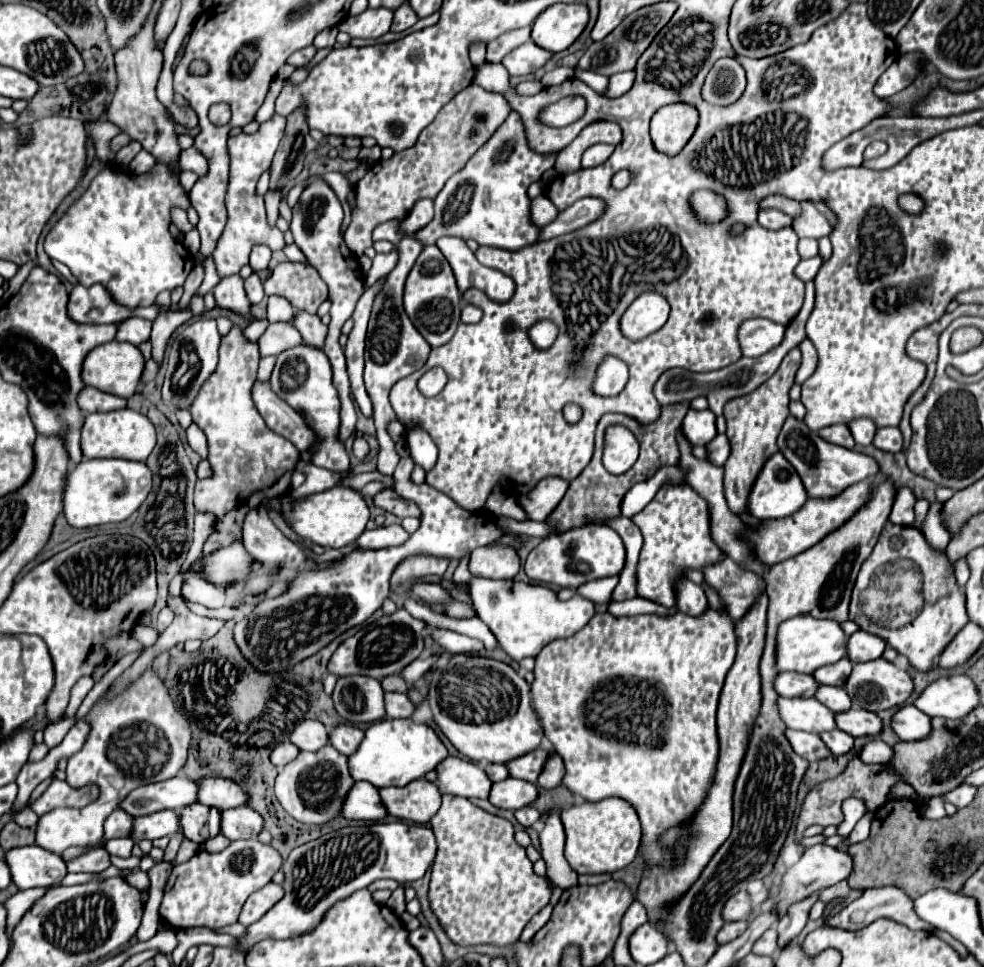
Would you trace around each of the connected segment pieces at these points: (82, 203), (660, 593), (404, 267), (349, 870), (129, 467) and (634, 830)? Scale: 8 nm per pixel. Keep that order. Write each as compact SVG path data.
M106 165L92 181L90 189L82 195L82 199L78 199L58 221L58 225L54 225L52 233L44 241L44 249L50 259L64 263L80 285L90 287L100 283L108 289L116 303L128 309L150 307L160 291L182 287L194 267L190 251L168 231L170 209L174 205L188 209L190 201L184 189L178 185L178 179L166 169L166 165L156 165L154 175L126 175L116 165Z
M668 485L660 489L656 497L634 517L638 523L644 545L636 569L636 591L638 597L654 601L662 607L674 607L674 581L680 577L684 567L700 569L726 557L710 539L710 515L708 505L690 485Z
M404 237L398 243L398 253L400 253L400 261L394 267L394 271L390 275L386 275L384 281L384 289L378 293L378 297L374 299L374 307L372 307L372 317L370 317L370 325L368 325L368 339L366 339L366 369L364 369L364 383L366 383L366 391L374 403L374 423L376 423L376 437L380 443L380 453L378 453L378 463L376 469L382 475L392 475L396 465L398 465L398 453L394 449L394 443L388 435L388 423L390 421L400 421L388 401L388 393L390 387L416 371L416 367L424 365L428 361L430 355L430 345L426 343L426 339L418 333L418 329L412 325L412 321L408 319L404 305L402 305L402 293L404 293L404 279L408 275L408 271L412 269L416 257L420 255L424 243L420 239L414 237Z
M390 821L360 827L344 827L322 835L306 845L296 847L286 859L282 871L286 875L286 895L254 925L246 937L238 939L244 949L250 949L262 939L292 939L312 931L340 899L366 889L378 879L394 879L400 885L424 877L436 857L436 839L432 829L424 825Z
M84 459L70 467L64 481L62 503L64 517L70 527L98 527L106 523L120 523L128 519L150 493L152 477L144 463L124 459Z
M602 799L598 803L578 803L560 813L566 829L566 861L576 873L614 873L624 869L638 851L642 829L632 805L622 799Z

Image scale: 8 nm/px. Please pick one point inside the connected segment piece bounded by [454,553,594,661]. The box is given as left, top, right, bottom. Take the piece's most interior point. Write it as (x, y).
(524, 617)

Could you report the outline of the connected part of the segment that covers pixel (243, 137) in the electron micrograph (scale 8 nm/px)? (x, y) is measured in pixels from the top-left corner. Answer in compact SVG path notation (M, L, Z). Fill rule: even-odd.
M274 115L266 123L260 125L260 129L254 135L240 133L236 137L228 139L228 155L230 155L230 175L228 175L228 189L226 189L226 209L228 209L228 223L218 239L218 245L212 253L214 265L218 271L218 277L230 277L236 275L244 265L248 265L248 255L254 245L270 245L272 251L284 249L284 235L280 229L270 227L266 221L266 209L264 209L264 197L256 195L256 183L264 171L268 171L272 157L278 149L278 143L284 135L286 117Z

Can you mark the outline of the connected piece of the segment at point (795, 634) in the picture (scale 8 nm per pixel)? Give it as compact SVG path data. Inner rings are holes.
M798 615L778 625L776 633L776 669L812 673L822 665L830 665L844 657L846 635L836 621L816 619L810 615Z

